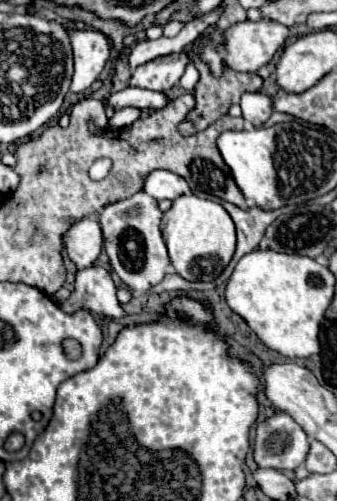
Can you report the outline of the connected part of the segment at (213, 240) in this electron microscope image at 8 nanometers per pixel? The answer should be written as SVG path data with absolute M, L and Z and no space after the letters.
M182 195L172 201L172 207L162 217L162 237L176 273L188 281L216 279L236 249L236 233L230 215L217 202L196 195Z

